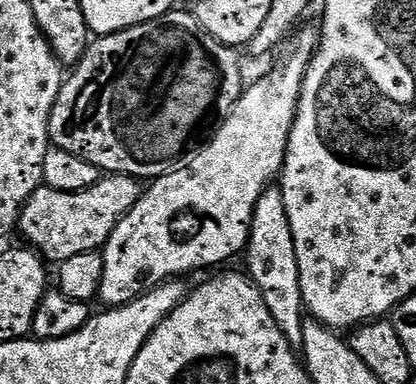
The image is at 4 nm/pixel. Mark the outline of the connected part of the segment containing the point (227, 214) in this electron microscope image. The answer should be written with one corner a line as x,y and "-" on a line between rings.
299,26
281,52
282,60
263,79
247,86
236,101
232,113
220,125
207,147
201,148
190,162
153,180
143,190
134,208
118,222
112,237
102,248
104,277
100,281
98,299
107,308
123,307
136,297
148,293
161,283
186,277
189,271
202,271
217,263
226,263
233,255
241,256
250,239
252,213
267,187
279,178
294,115
308,65
318,47
319,28

